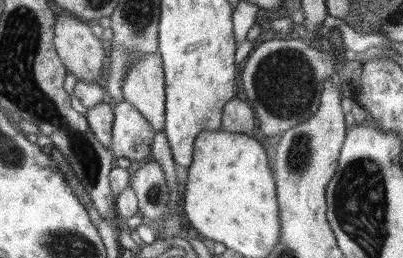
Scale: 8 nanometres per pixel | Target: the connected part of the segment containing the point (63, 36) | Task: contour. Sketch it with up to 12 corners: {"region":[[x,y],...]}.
{"region":[[56,16],[67,72],[98,84],[107,44],[80,18]]}

